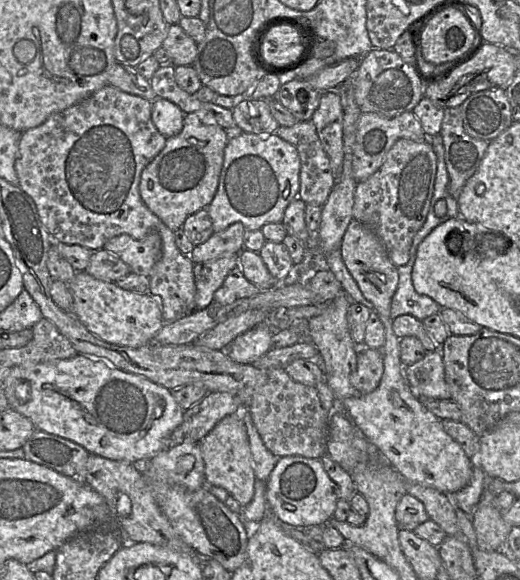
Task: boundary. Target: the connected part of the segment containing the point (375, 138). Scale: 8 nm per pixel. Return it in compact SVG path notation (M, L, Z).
M406 111L392 118L383 117L373 112L361 114L357 124L352 160L353 173L357 183L366 180L380 169L388 151L401 138L414 141L427 138L420 121L412 111Z

